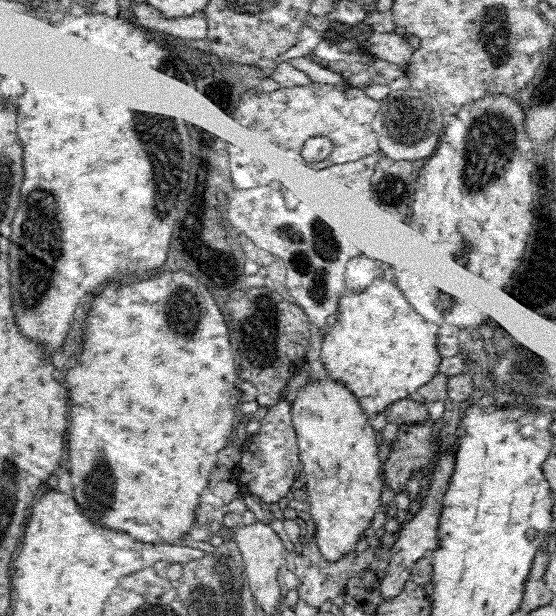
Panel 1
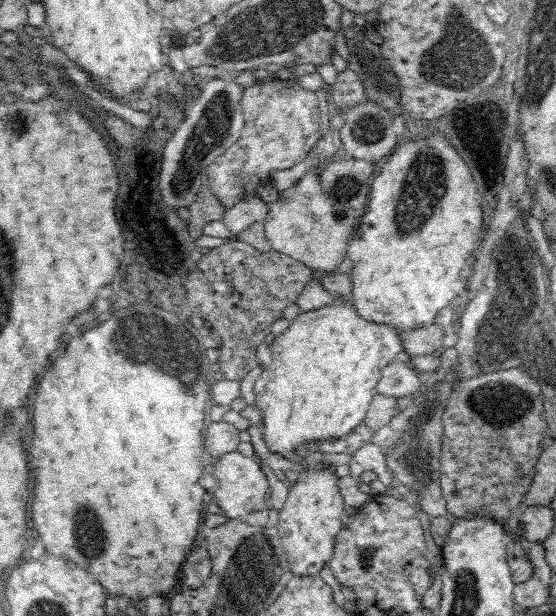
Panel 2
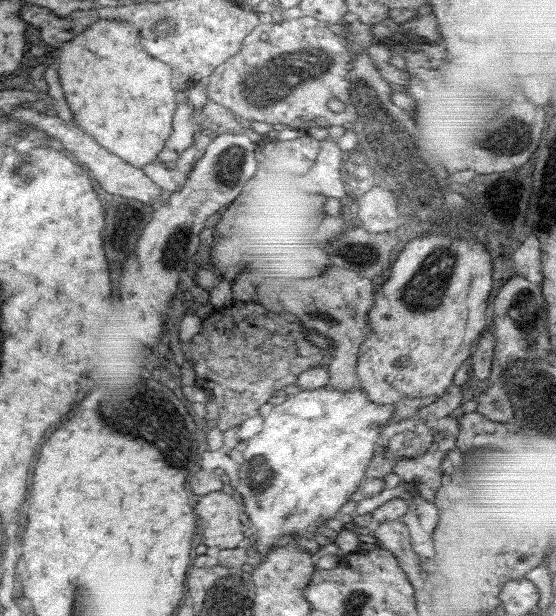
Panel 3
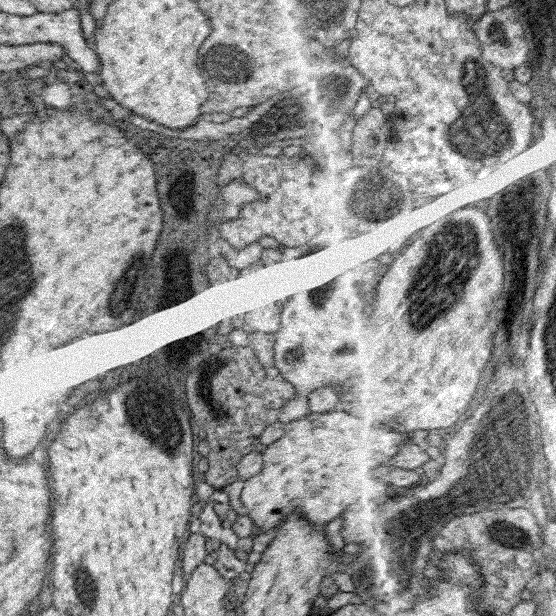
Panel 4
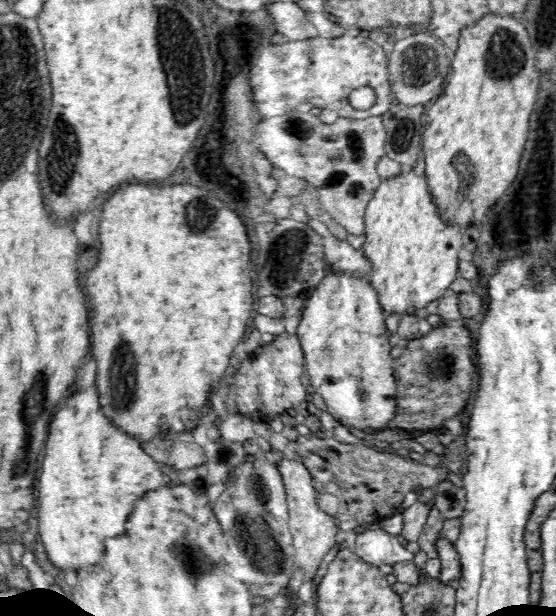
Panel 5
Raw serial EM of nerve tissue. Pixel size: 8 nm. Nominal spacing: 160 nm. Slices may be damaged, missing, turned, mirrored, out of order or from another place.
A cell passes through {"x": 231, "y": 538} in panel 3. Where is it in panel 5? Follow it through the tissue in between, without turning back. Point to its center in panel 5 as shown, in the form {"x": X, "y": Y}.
{"x": 314, "y": 529}

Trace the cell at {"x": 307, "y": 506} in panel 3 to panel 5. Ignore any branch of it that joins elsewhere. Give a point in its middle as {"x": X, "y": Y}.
{"x": 413, "y": 253}

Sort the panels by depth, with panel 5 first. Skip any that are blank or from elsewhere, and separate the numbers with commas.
5, 1, 4, 2, 3

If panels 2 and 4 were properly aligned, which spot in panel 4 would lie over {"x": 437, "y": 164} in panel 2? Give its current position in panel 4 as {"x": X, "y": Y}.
{"x": 462, "y": 267}

